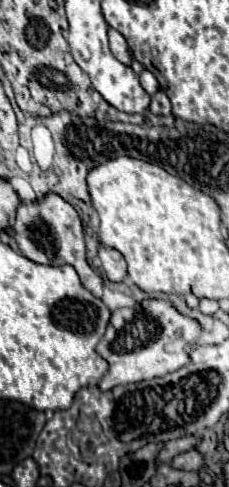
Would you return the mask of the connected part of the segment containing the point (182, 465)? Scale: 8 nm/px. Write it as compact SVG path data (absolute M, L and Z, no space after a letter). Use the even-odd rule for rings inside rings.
M188 450L184 454L178 454L170 464L178 470L200 470L204 466L202 456L196 450Z

